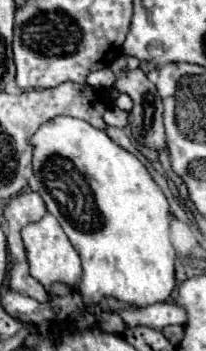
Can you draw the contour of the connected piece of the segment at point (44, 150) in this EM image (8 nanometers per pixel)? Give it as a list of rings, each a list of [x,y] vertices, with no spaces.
[[[57,116],[57,118],[49,120],[47,124],[41,124],[41,128],[29,138],[29,144],[33,146],[33,162],[31,162],[33,174],[35,174],[35,178],[41,184],[39,186],[39,196],[43,198],[47,210],[59,220],[59,224],[65,230],[67,238],[71,240],[71,244],[75,246],[75,250],[81,256],[81,262],[83,262],[83,282],[81,282],[79,294],[83,296],[83,302],[87,306],[93,306],[93,304],[97,304],[97,300],[113,296],[113,298],[129,302],[129,304],[133,304],[137,308],[143,308],[143,306],[167,300],[169,294],[175,288],[175,250],[173,250],[171,240],[169,240],[169,218],[167,218],[169,216],[169,204],[167,204],[167,198],[161,192],[161,188],[155,184],[151,174],[147,172],[147,168],[141,164],[141,160],[137,156],[133,156],[131,152],[127,152],[125,148],[121,148],[119,144],[115,144],[105,134],[105,130],[93,128],[89,122],[79,120],[79,118],[71,118],[71,116]]]

